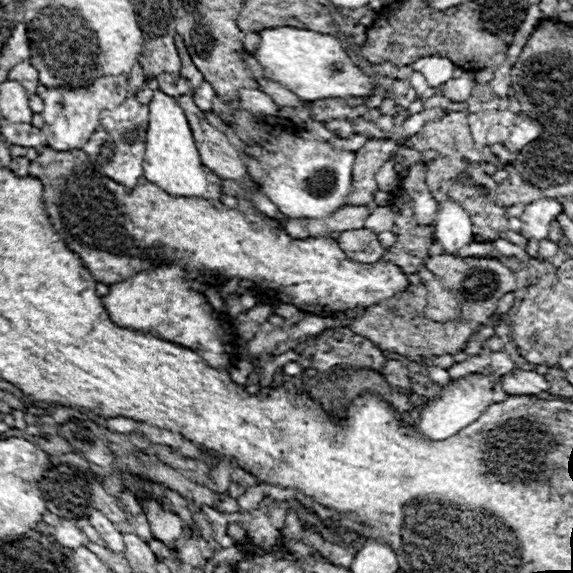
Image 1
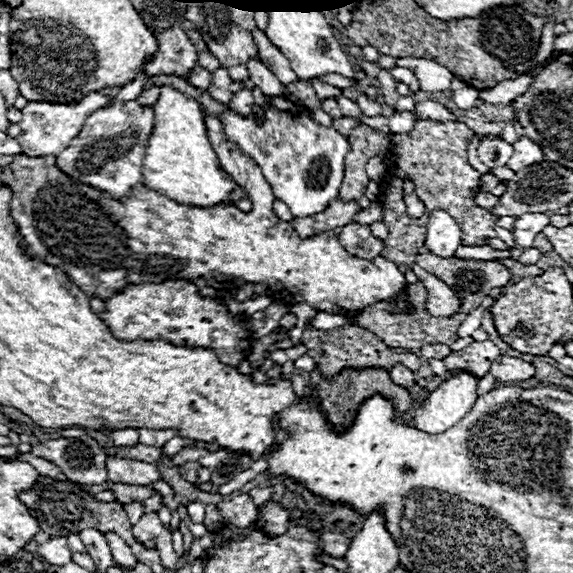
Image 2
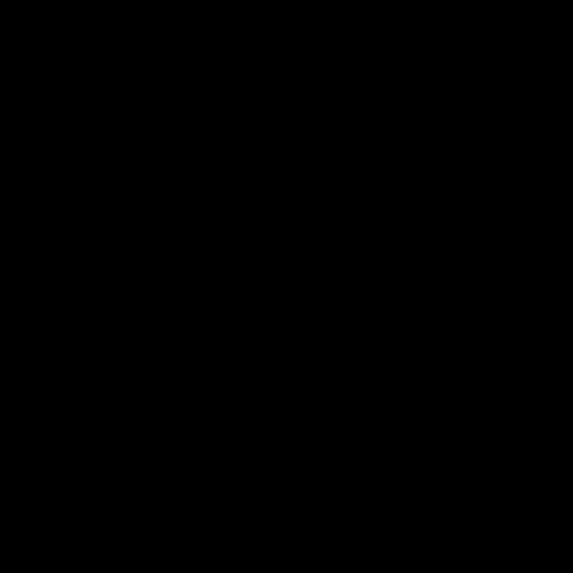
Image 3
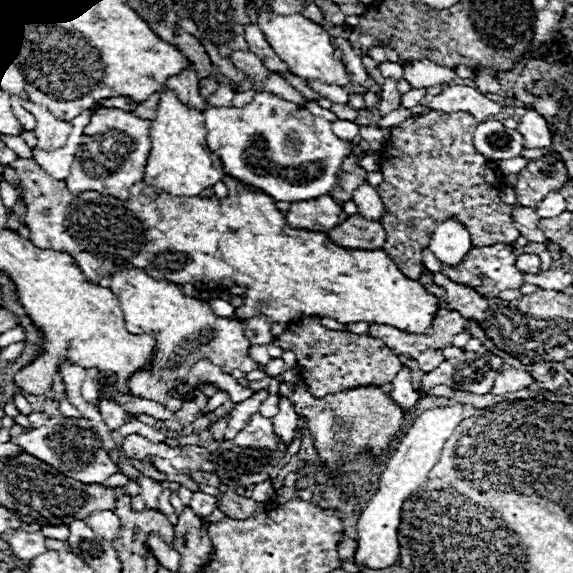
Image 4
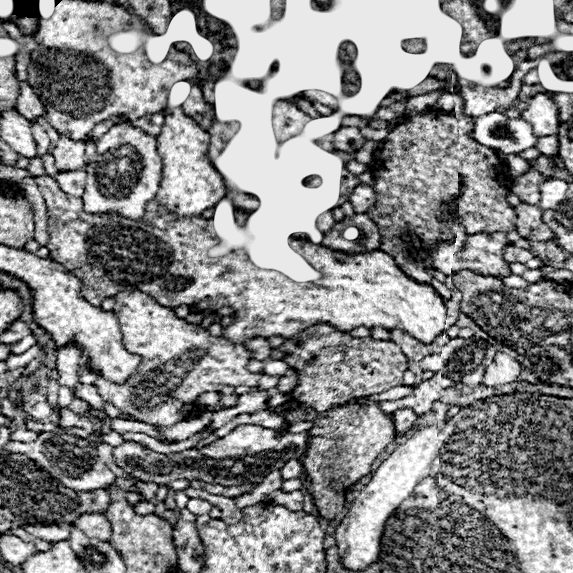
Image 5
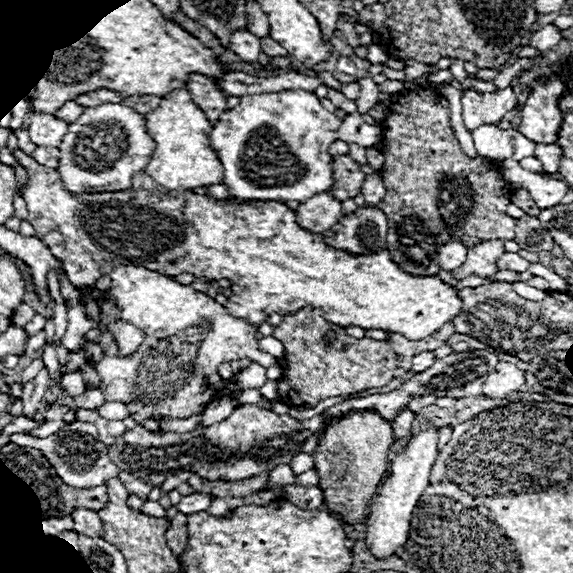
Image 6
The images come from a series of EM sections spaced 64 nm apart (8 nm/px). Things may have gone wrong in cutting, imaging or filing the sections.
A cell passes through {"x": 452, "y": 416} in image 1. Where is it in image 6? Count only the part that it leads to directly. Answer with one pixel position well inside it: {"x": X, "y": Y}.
{"x": 387, "y": 527}

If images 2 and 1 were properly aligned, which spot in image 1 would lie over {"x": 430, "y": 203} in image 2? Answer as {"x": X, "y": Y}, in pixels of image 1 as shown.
{"x": 441, "y": 199}

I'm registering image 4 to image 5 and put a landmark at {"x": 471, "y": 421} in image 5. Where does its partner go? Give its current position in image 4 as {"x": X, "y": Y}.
{"x": 476, "y": 428}

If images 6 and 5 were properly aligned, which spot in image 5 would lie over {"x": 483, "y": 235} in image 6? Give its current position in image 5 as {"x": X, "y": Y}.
{"x": 482, "y": 224}

